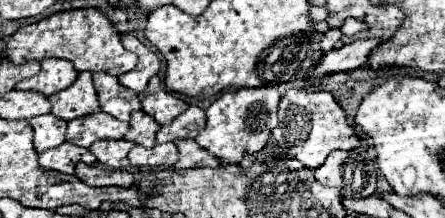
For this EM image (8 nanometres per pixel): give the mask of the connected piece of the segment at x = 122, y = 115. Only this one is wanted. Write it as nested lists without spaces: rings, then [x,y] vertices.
[[[106,73],[94,75],[94,87],[98,93],[100,109],[120,121],[130,121],[130,113],[140,109],[138,95],[132,89],[126,89],[118,83],[116,77]]]

